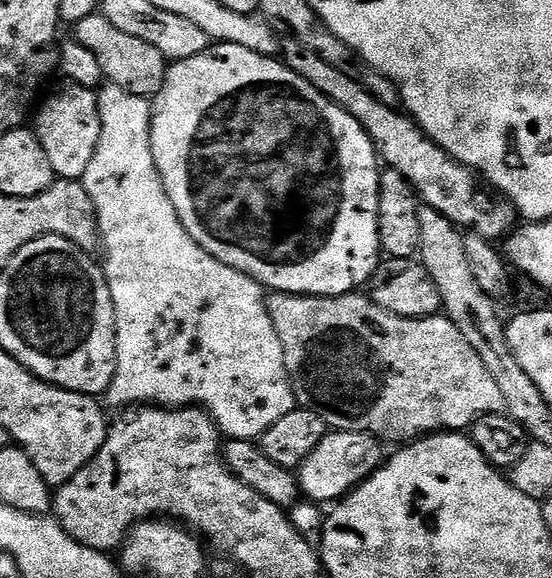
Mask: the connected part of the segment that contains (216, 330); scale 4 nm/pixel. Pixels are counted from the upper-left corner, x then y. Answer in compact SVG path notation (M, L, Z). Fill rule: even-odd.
M110 82L104 83L98 89L99 97L99 121L101 122L101 138L97 142L97 150L85 170L81 183L85 186L87 197L93 202L95 207L95 218L97 221L97 232L103 236L103 252L107 255L107 261L102 261L101 267L107 275L107 285L111 301L115 307L115 377L107 388L105 400L108 405L126 409L128 406L162 406L164 408L189 408L198 406L204 412L210 414L220 433L224 437L232 440L244 440L246 438L262 438L283 416L285 411L290 411L293 406L293 393L291 391L291 381L285 366L285 354L281 350L281 338L277 338L277 330L273 330L273 322L267 313L267 301L265 299L265 289L258 284L252 276L246 276L244 272L239 272L234 263L226 264L223 258L209 254L191 235L185 230L173 202L163 185L161 174L155 165L153 150L151 149L151 113L153 104L146 96L129 94L121 86ZM179 300L199 300L195 304L195 312L183 312L179 316L179 325L171 324L167 328L167 316L175 316L179 312Z

